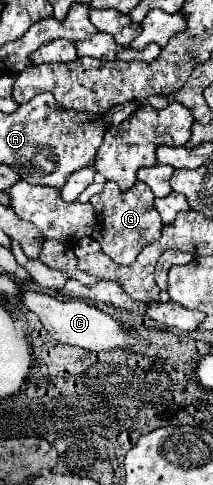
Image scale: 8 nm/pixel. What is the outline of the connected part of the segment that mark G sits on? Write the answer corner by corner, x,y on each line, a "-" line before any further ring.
107,181
103,191
91,197
95,209
95,227
91,237
101,243
103,253
107,253
117,265
133,263
145,245
161,237
163,221
153,207
153,199
155,195
141,181
137,181
129,191
121,191
117,183

